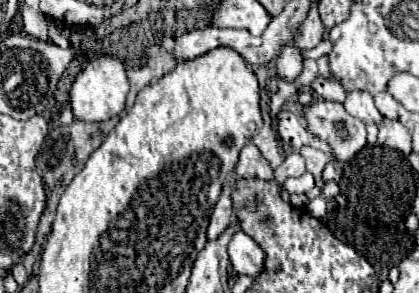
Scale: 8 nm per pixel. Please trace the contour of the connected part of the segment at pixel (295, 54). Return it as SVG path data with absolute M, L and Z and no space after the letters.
M282 45L280 53L276 57L276 67L278 67L278 75L284 77L286 81L296 79L302 71L300 49L294 49L292 45Z

